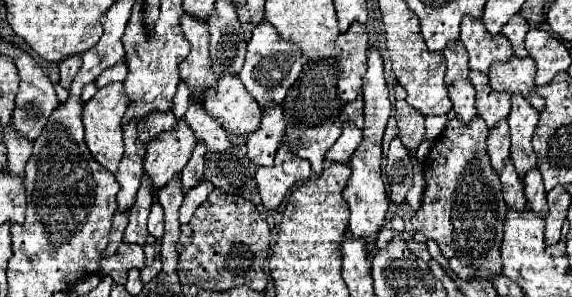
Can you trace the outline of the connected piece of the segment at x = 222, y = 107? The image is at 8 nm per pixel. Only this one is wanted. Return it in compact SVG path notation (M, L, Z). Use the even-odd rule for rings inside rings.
M235 73L219 77L217 87L209 87L203 97L209 113L221 119L223 129L233 135L249 135L261 123L261 109Z

